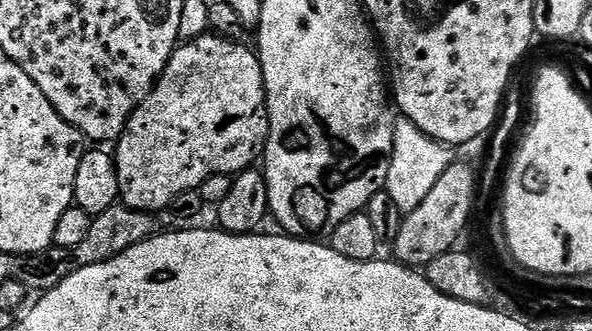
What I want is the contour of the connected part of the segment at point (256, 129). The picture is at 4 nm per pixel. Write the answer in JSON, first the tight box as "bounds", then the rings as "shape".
{"bounds":[116,34,270,214],"shape":[[[207,34],[175,48],[156,86],[130,115],[126,131],[116,141],[121,203],[158,214],[161,208],[169,209],[180,194],[198,190],[209,176],[242,173],[255,163],[257,156],[259,159],[270,134],[266,83],[257,51],[242,44],[237,39]]]}

